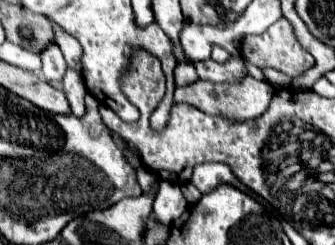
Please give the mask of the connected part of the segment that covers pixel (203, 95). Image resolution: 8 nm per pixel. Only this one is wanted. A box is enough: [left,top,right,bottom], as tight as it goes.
[174,63,274,123]

